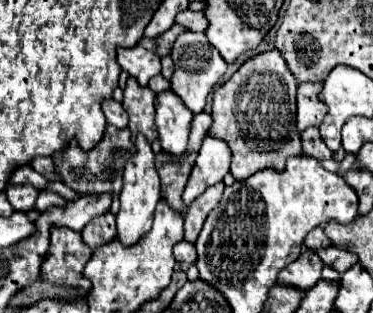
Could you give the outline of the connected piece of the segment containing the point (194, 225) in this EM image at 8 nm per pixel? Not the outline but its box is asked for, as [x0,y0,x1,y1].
[185,182,225,242]

